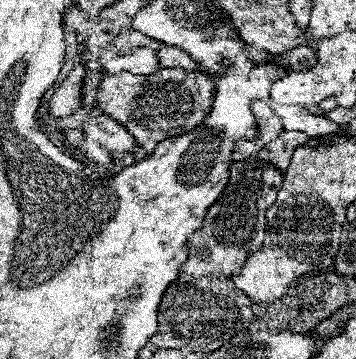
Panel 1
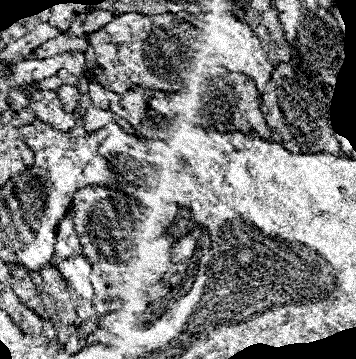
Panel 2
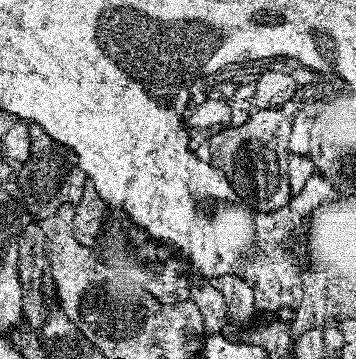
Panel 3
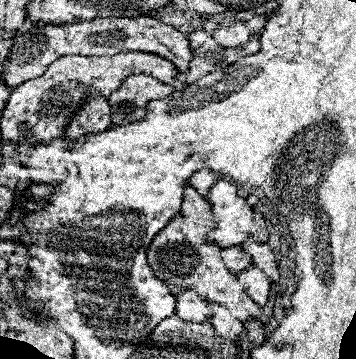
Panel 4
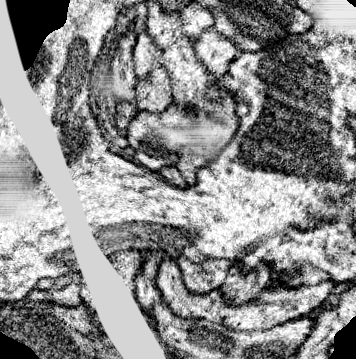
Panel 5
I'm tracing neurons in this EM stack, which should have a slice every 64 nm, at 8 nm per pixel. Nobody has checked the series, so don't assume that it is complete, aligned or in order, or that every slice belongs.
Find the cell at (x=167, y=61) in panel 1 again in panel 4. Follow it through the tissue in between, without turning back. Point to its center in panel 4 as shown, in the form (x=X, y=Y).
(x=191, y=307)

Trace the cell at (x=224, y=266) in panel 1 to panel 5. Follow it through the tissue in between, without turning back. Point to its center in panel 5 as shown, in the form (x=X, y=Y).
(x=208, y=275)

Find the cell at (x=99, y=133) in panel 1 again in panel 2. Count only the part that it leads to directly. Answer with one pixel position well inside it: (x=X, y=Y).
(x=155, y=259)

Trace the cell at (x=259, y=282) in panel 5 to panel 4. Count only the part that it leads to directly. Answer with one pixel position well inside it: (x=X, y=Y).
(x=94, y=115)

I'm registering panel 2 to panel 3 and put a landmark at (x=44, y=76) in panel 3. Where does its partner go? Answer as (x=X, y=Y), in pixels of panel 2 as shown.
(x=344, y=204)

